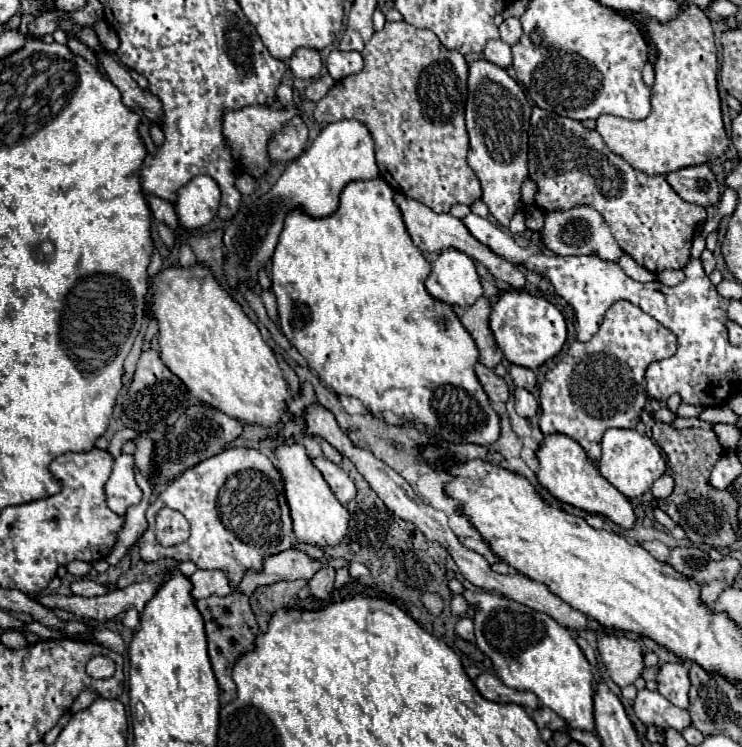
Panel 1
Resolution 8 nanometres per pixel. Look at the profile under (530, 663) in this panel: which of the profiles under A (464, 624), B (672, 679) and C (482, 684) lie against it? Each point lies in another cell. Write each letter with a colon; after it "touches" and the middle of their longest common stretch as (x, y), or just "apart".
A: touches (473, 628)
B: apart
C: touches (515, 687)

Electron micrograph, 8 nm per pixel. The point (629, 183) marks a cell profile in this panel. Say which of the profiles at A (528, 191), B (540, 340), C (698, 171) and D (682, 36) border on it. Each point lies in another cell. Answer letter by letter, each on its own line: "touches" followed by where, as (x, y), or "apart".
A: touches (536, 188)
B: apart
C: touches (679, 195)
D: touches (623, 158)

